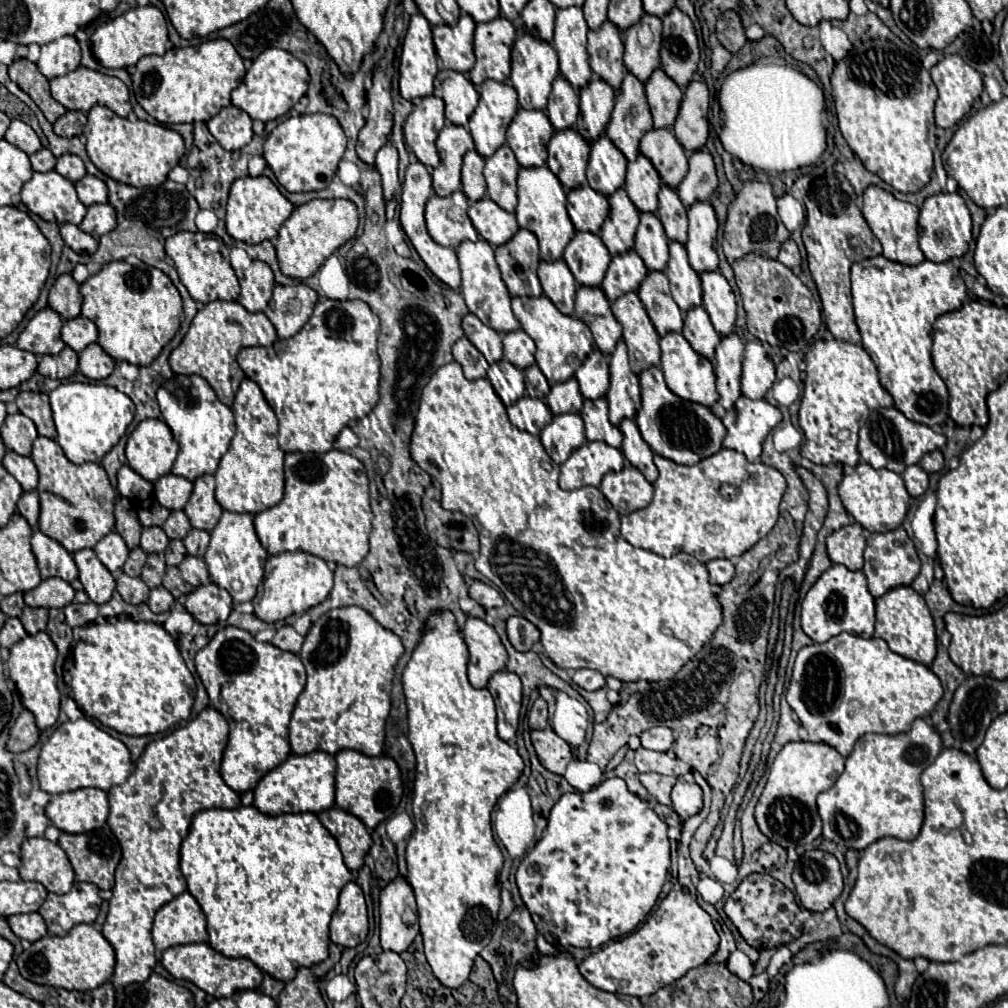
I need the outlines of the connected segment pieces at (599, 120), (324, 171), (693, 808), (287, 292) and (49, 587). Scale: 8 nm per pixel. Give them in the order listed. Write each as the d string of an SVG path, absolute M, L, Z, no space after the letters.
M596 78L580 90L580 116L576 132L580 132L584 140L592 142L596 136L604 134L614 108L614 98L614 88Z
M302 114L280 122L264 142L264 158L278 182L290 192L312 192L326 188L346 150L346 134L330 114Z
M678 780L672 788L672 806L682 820L702 810L702 788L696 782Z
M306 284L276 286L264 314L274 324L278 338L294 336L312 316L318 294Z
M58 576L42 580L36 588L28 590L24 594L24 600L28 606L44 606L44 608L64 608L74 600L74 588L60 580Z

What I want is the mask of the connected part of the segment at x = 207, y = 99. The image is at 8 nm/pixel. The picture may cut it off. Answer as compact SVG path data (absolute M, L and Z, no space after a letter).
M218 38L200 46L172 48L164 56L142 56L132 72L132 86L140 106L162 124L206 122L220 108L230 106L230 92L244 80L244 64L232 42Z

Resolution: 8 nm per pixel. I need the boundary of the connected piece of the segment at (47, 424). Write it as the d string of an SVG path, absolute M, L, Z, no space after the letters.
M20 392L16 396L18 410L34 420L40 436L56 438L56 426L52 420L52 410L48 404L48 394L44 392Z

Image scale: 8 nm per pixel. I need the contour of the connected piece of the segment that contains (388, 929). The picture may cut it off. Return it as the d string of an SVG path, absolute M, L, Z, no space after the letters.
M396 876L380 892L380 942L384 950L402 954L418 934L418 910L412 886Z

